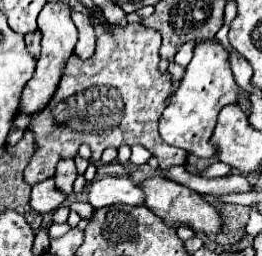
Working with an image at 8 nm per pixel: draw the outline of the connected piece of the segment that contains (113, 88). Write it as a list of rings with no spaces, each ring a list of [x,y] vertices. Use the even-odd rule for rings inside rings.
[[[90,16],[92,26],[96,30],[96,52],[90,60],[78,60],[78,56],[70,56],[64,76],[58,84],[58,90],[54,98],[50,100],[48,110],[34,114],[30,122],[30,130],[36,136],[36,154],[32,156],[30,164],[24,170],[24,180],[28,184],[38,184],[40,180],[54,178],[56,164],[58,160],[64,158],[74,158],[80,144],[88,144],[92,148],[92,162],[98,162],[102,152],[106,148],[120,148],[122,144],[134,146],[140,144],[152,152],[152,156],[158,158],[160,168],[168,170],[178,164],[186,164],[188,152],[174,148],[170,144],[164,144],[160,140],[158,132],[158,120],[166,108],[166,100],[172,94],[172,76],[168,72],[160,72],[158,62],[160,62],[160,36],[152,28],[144,28],[142,24],[126,24],[126,26],[110,26],[104,20],[98,20],[96,16]],[[56,114],[60,114],[60,124],[56,122]]]

